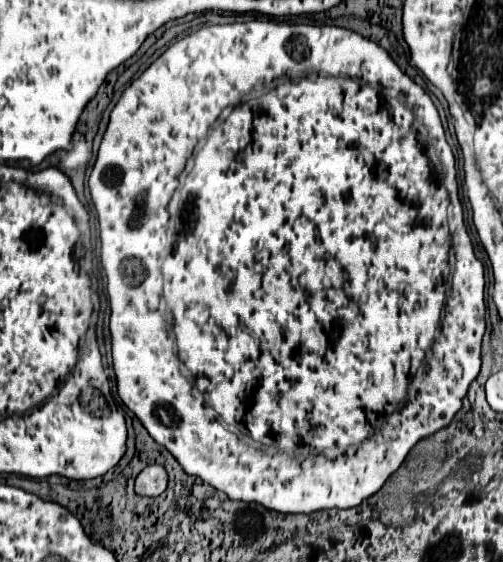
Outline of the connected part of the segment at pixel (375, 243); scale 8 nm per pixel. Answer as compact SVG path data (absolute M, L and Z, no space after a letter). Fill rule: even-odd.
M273 18L255 19L243 22L243 24L203 26L201 30L197 30L197 32L185 36L183 40L175 42L173 46L169 46L123 92L123 96L119 98L117 106L111 112L111 120L107 124L107 130L105 130L105 136L101 140L101 146L99 146L99 154L97 154L95 166L93 166L91 176L89 176L91 200L93 200L95 210L97 210L99 232L101 232L101 264L103 264L103 270L107 274L107 298L109 298L109 306L111 306L109 330L111 330L113 370L115 370L115 376L117 376L117 390L119 390L119 396L125 402L125 406L141 420L141 424L145 426L145 430L149 432L149 436L157 444L165 446L175 456L175 460L181 464L181 468L187 474L197 476L203 482L211 484L213 488L225 492L231 500L257 502L257 504L263 504L269 510L277 510L277 512L283 512L283 514L309 514L309 512L331 510L331 508L353 508L353 506L359 506L369 496L373 496L385 484L385 480L403 464L403 460L407 458L407 454L411 452L411 448L419 440L423 440L427 436L433 436L441 428L447 428L451 424L451 420L455 418L455 414L461 410L463 398L467 396L467 390L469 390L471 382L477 378L477 374L481 370L481 342L483 342L485 328L487 328L487 320L485 320L487 314L485 314L485 300L483 300L485 282L483 282L483 264L475 256L469 233L463 223L464 215L459 198L455 157L451 147L447 143L442 122L439 113L437 113L438 111L430 96L399 68L379 44L375 44L375 42L364 38L354 31L333 24L318 24L311 21L309 23L290 24L286 21L279 21ZM351 70L357 70L357 76L349 74ZM255 84L275 84L275 86L271 90L267 90L265 94L261 94L259 100L239 102L237 104L237 100L243 100L243 96ZM381 88L392 89L395 96L386 96L386 91L390 90L381 90ZM451 248L455 248L455 258L457 258L455 260L455 270L449 268L449 250ZM447 278L451 280L449 318L445 314L445 306L447 306ZM429 352L431 352L431 358L429 358L429 364L425 368L425 386L417 386L415 394L409 396L409 388L411 388L411 384L413 384L413 380L417 376L417 370L421 368L421 364L425 362L425 358L429 356ZM335 446L341 452L339 452L339 456L335 460L329 460L325 456L325 452L333 450Z

